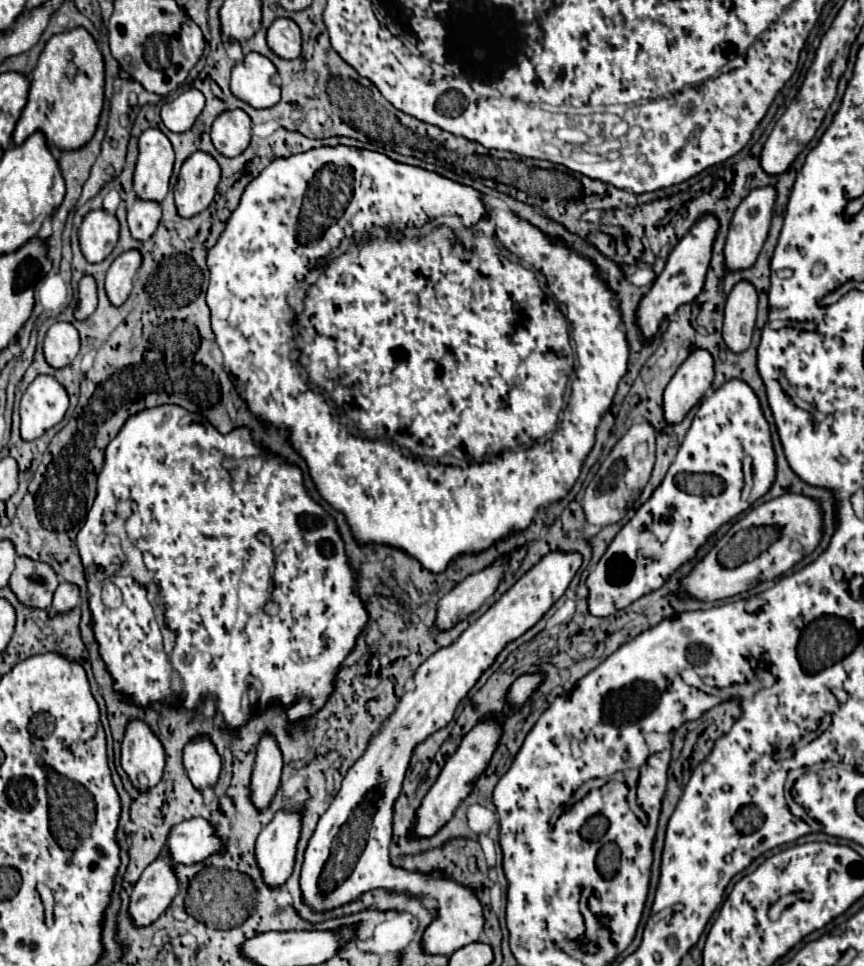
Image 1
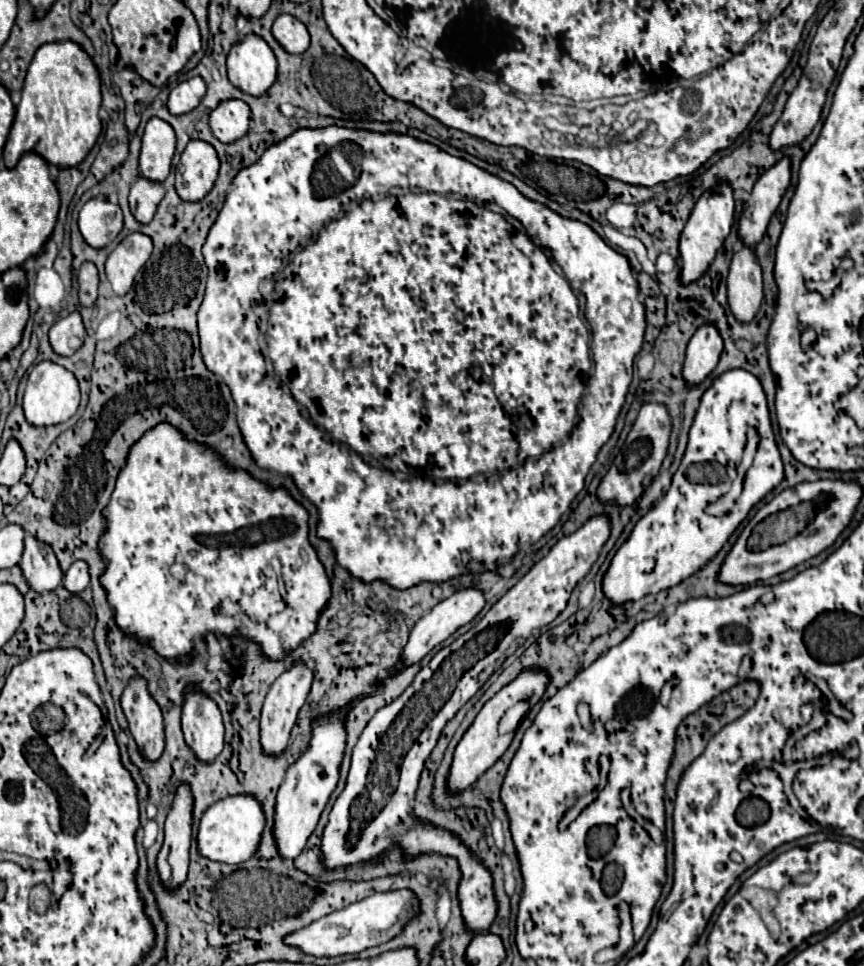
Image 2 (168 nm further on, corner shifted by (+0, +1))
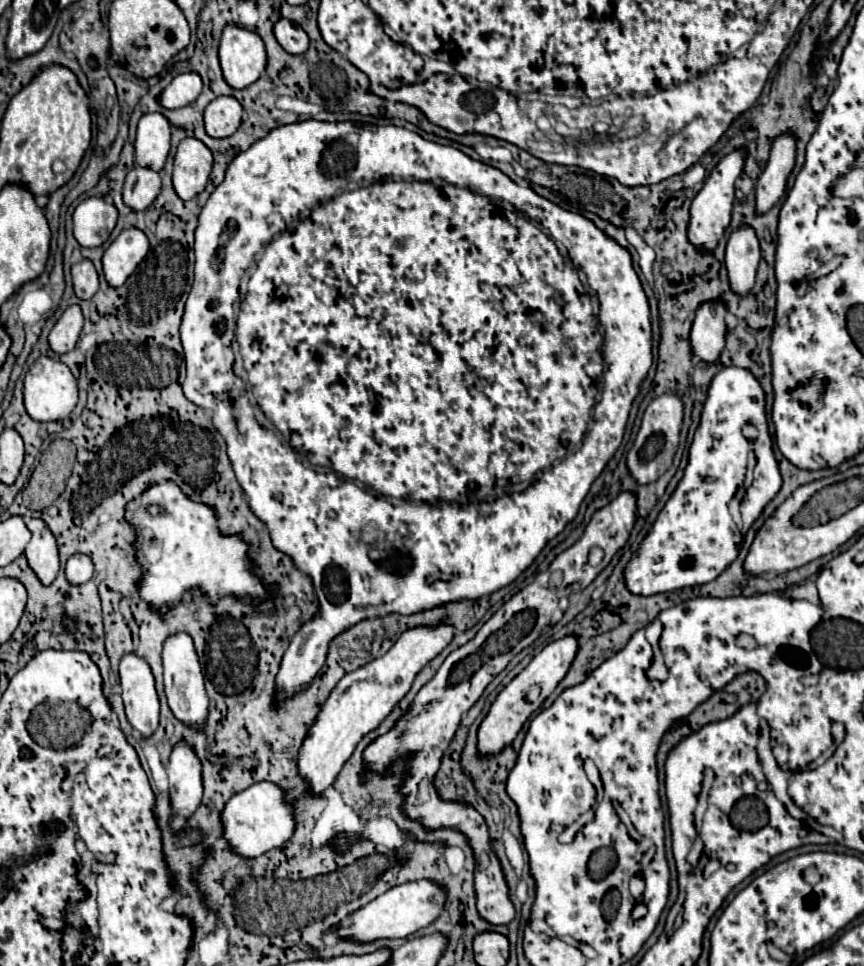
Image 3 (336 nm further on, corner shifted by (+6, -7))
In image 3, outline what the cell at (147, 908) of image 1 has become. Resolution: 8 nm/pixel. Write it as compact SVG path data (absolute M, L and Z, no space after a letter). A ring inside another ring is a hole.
M182 741L170 753L168 781L176 817L192 817L202 799L202 763L192 747Z

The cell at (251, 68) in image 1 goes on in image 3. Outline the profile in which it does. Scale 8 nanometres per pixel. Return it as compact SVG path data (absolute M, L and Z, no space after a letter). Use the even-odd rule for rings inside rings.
M232 23L224 27L220 65L230 87L244 89L254 83L266 69L266 51L260 35Z

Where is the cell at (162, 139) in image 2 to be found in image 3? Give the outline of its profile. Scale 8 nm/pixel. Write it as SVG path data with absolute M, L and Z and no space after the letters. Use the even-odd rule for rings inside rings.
M146 113L138 121L136 163L160 171L170 151L170 123L162 113Z

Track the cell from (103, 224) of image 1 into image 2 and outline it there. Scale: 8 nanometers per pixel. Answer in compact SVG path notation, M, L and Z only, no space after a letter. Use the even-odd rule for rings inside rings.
M90 199L80 209L78 227L90 247L102 249L112 243L122 231L122 211L116 203L104 199Z

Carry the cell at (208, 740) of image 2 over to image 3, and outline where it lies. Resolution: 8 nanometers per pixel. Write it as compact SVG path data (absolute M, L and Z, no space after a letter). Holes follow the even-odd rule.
M186 631L168 635L162 649L162 663L164 663L164 687L166 687L166 697L172 713L180 721L188 723L192 729L202 729L208 717L208 695L204 689L204 675L202 675L202 667L200 667L192 637Z

